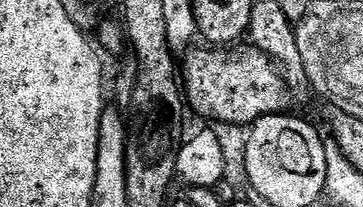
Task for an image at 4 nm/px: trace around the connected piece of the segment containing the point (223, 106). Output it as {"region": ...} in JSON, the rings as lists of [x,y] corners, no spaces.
{"region":[[[251,46],[241,52],[203,47],[193,47],[182,60],[182,92],[191,111],[193,108],[209,122],[251,126],[262,116],[279,116],[291,109],[288,107],[294,97],[288,91],[284,73],[266,54]]]}

